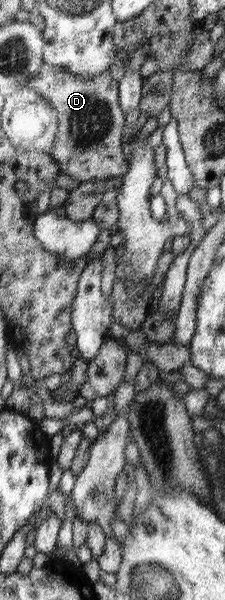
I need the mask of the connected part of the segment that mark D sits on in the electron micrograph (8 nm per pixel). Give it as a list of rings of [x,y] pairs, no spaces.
[[[44,62],[38,77],[29,77],[26,86],[35,88],[57,112],[57,133],[51,155],[60,172],[81,183],[106,181],[127,173],[127,154],[121,146],[126,114],[121,109],[119,83],[111,77],[109,69],[87,79],[65,71],[65,67]]]

